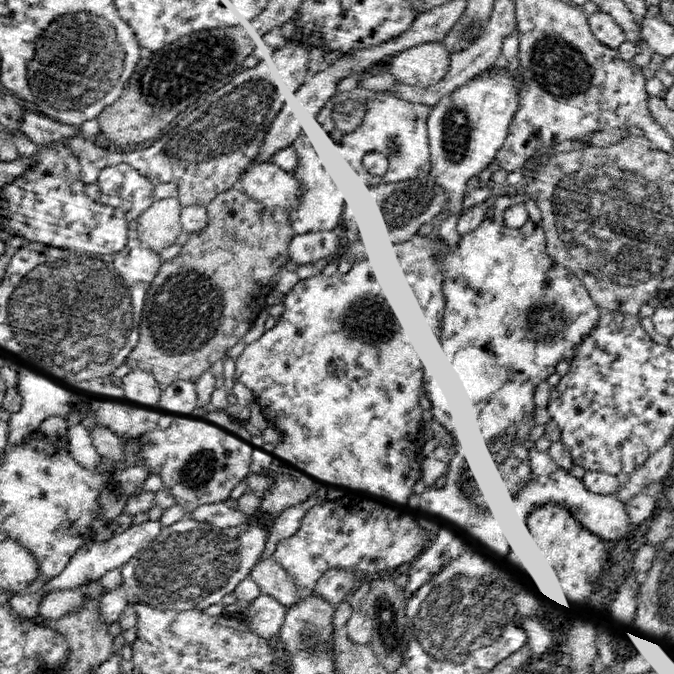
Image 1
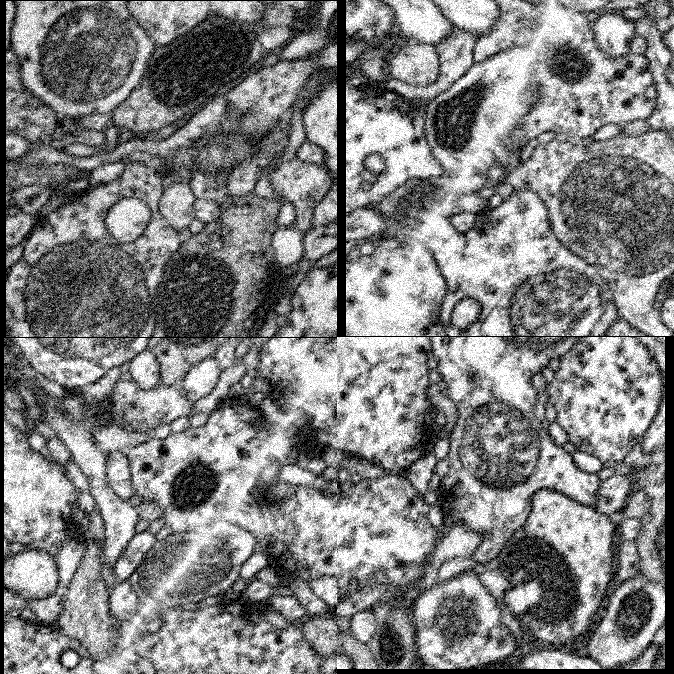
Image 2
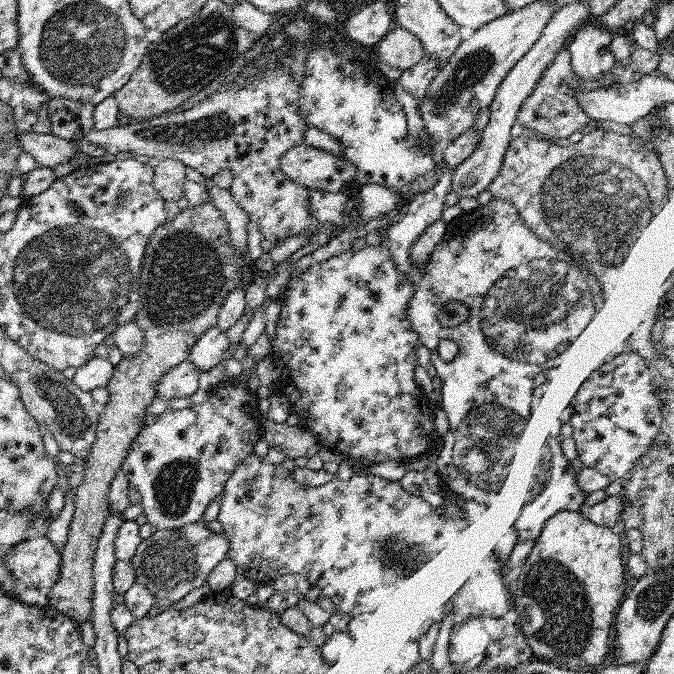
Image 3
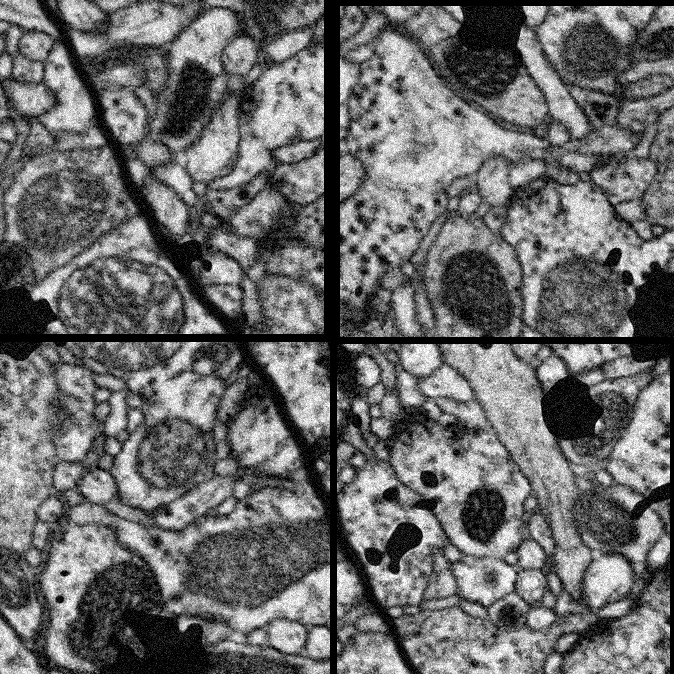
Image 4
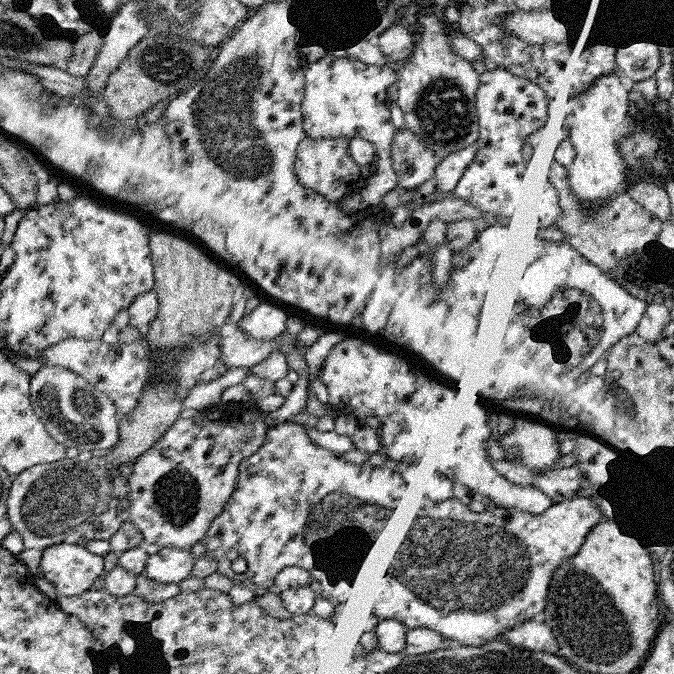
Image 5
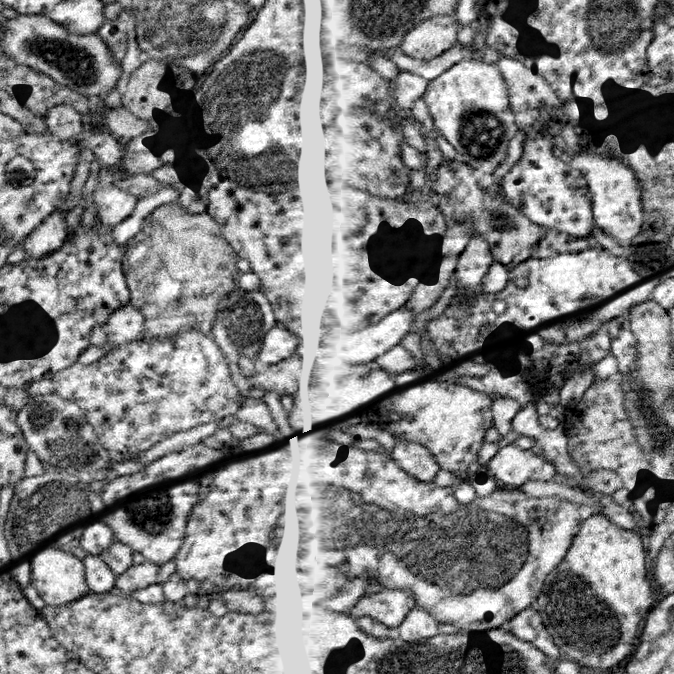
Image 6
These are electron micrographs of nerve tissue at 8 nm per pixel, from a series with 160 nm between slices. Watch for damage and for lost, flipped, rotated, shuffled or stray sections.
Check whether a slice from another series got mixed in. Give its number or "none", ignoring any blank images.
none

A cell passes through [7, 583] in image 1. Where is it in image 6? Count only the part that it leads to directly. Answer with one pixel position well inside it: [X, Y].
[58, 577]

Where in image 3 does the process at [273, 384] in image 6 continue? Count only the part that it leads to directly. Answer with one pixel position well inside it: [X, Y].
[182, 382]

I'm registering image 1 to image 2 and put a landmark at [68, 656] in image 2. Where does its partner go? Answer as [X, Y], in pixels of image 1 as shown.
[64, 646]

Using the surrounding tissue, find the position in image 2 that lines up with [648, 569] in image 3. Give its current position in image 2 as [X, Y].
[640, 555]

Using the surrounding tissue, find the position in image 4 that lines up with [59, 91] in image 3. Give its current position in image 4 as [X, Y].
[612, 99]

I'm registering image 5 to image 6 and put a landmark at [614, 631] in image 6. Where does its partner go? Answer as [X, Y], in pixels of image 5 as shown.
[632, 641]

